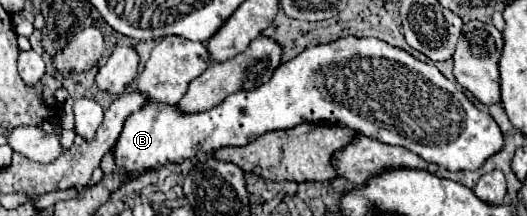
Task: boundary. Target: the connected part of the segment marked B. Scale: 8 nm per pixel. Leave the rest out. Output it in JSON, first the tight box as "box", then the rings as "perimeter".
{"box":[114,37,502,171],"perimeter":[[[340,37],[336,41],[304,49],[294,59],[282,63],[274,77],[252,89],[228,95],[220,105],[204,113],[178,113],[172,105],[144,105],[132,113],[114,145],[114,163],[126,171],[148,171],[168,163],[184,163],[202,153],[214,153],[222,147],[238,147],[254,141],[268,131],[290,129],[300,123],[338,123],[360,135],[372,137],[388,145],[400,145],[422,157],[426,163],[436,163],[448,171],[480,169],[486,157],[502,149],[502,131],[496,121],[478,109],[464,95],[458,83],[448,81],[432,63],[412,57],[376,37]]]}

